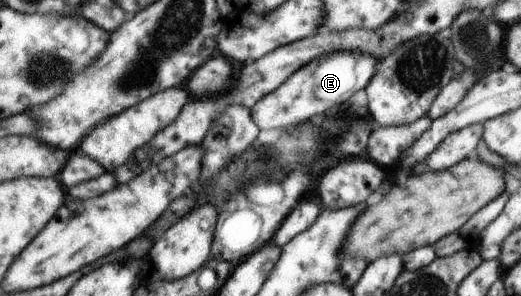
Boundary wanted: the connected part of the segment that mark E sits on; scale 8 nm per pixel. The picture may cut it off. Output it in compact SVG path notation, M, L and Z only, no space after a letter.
M335 51L321 54L309 64L287 76L281 85L273 92L263 96L255 105L251 106L250 113L259 129L288 129L291 125L309 120L313 115L327 113L327 111L340 111L339 105L343 105L353 93L363 89L370 83L375 62L373 57L357 54L353 51Z

